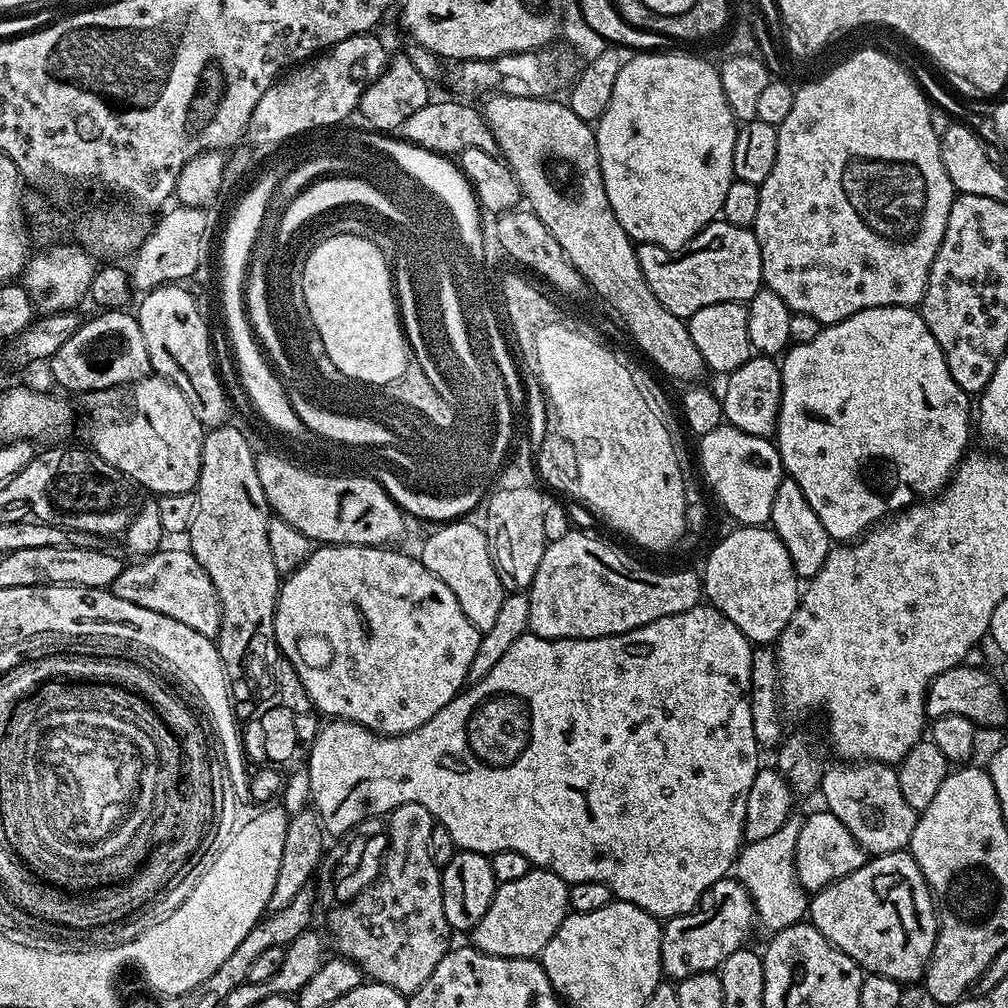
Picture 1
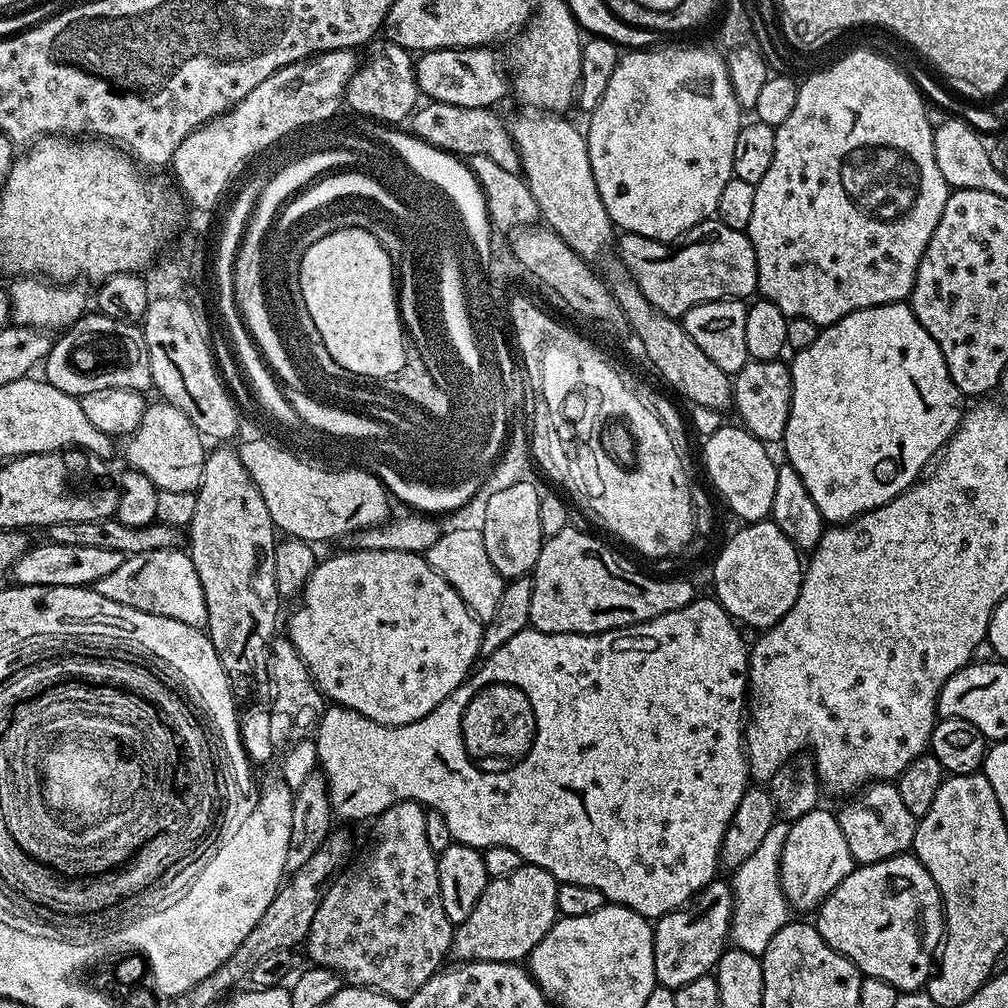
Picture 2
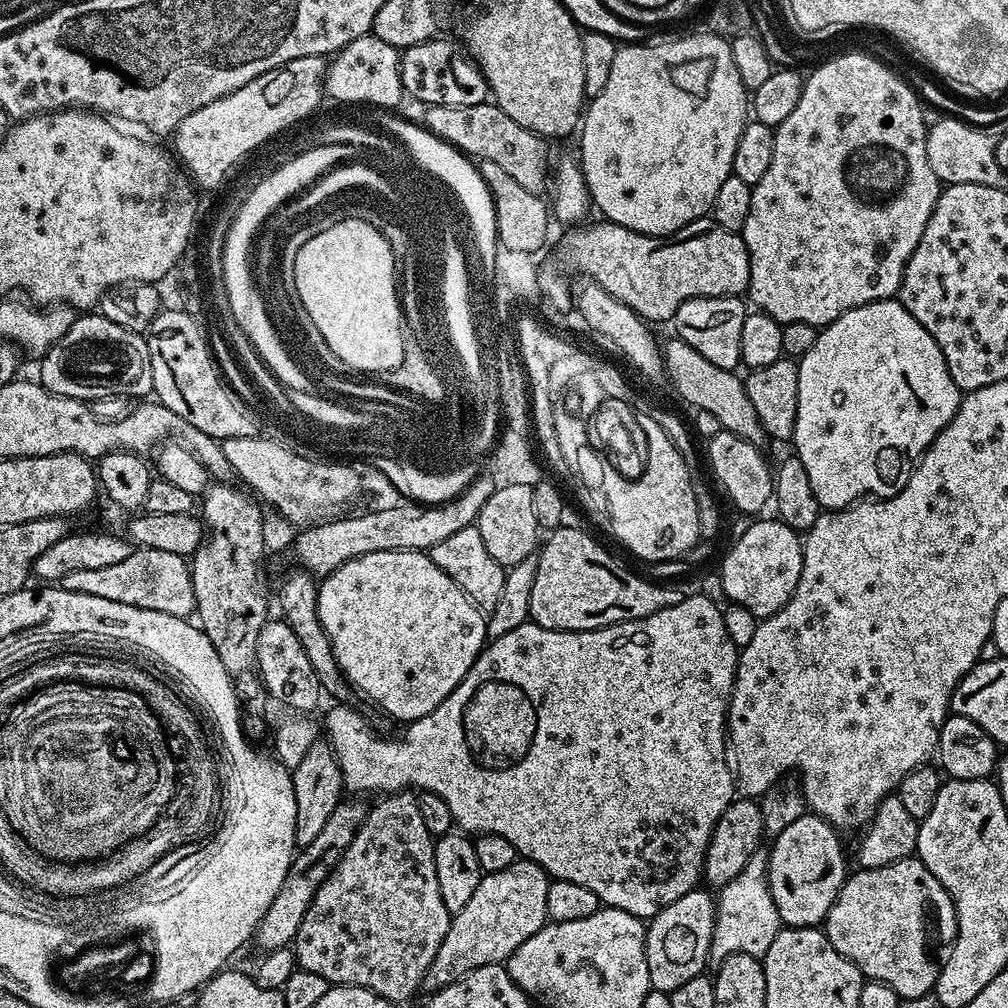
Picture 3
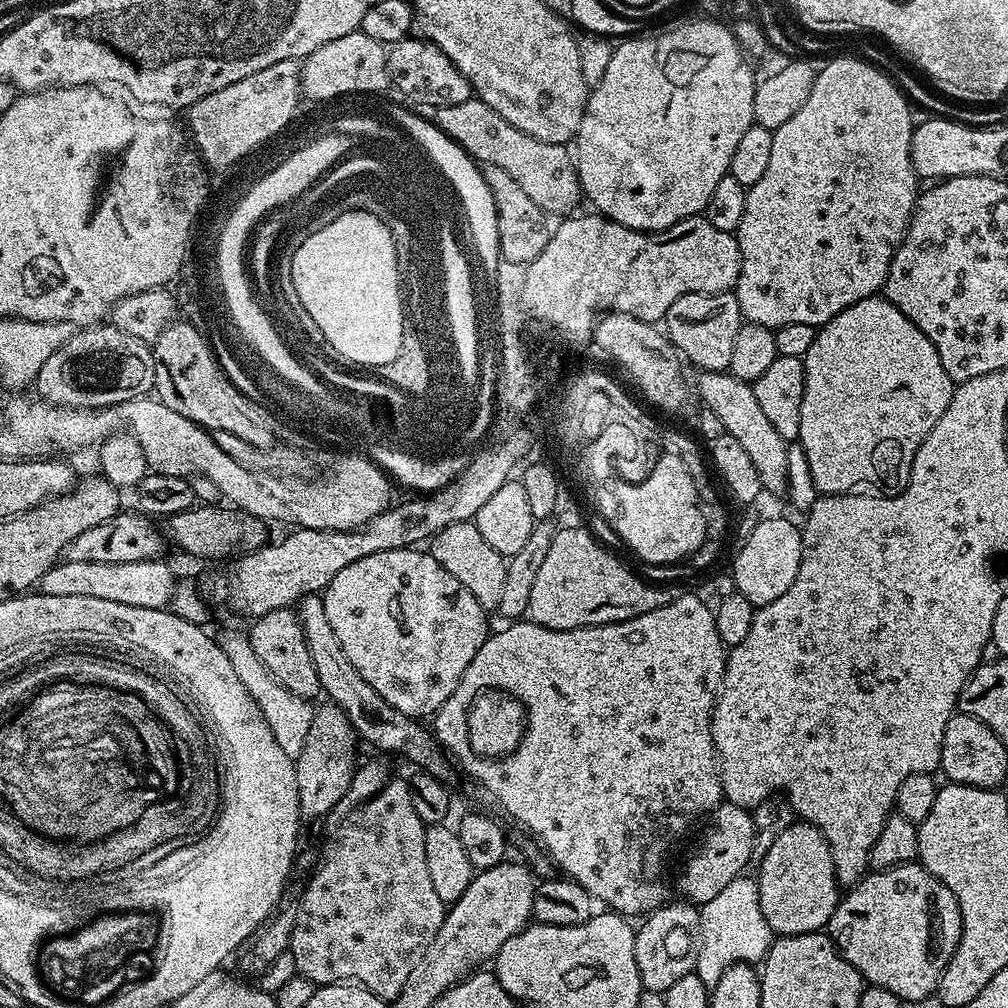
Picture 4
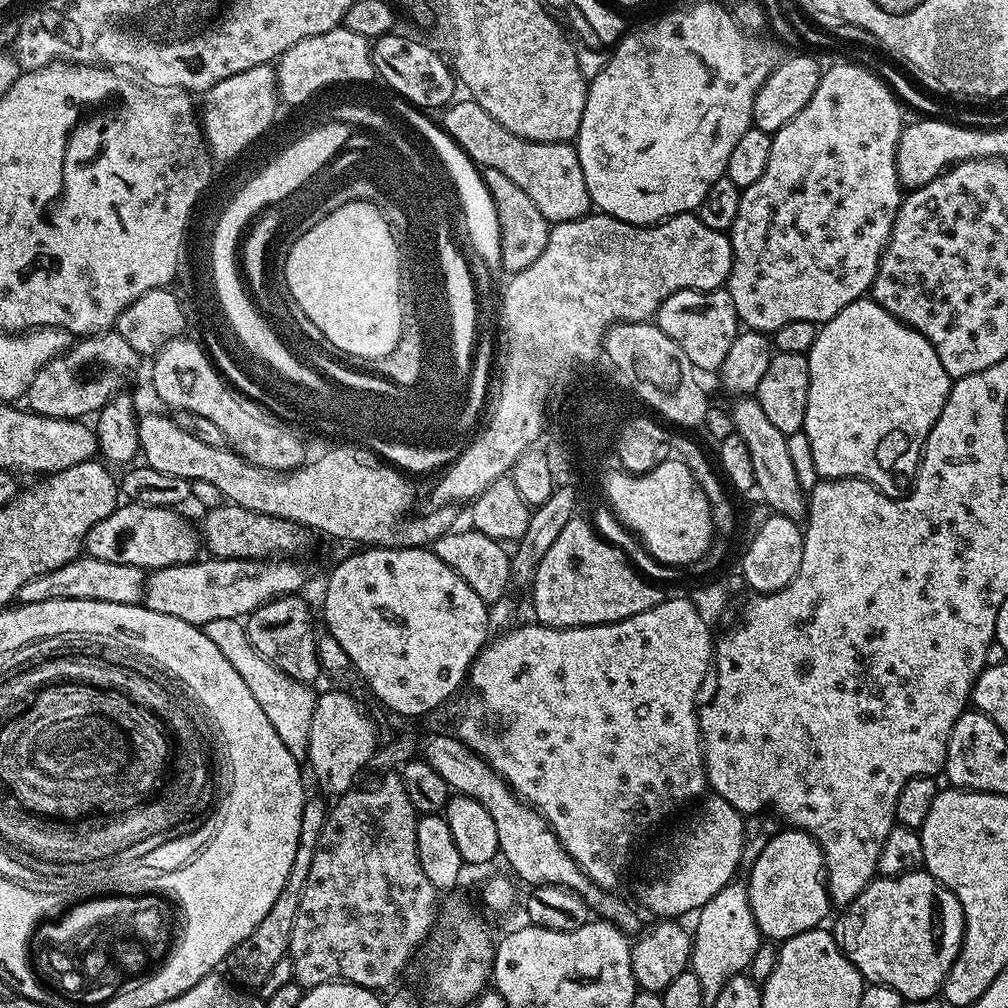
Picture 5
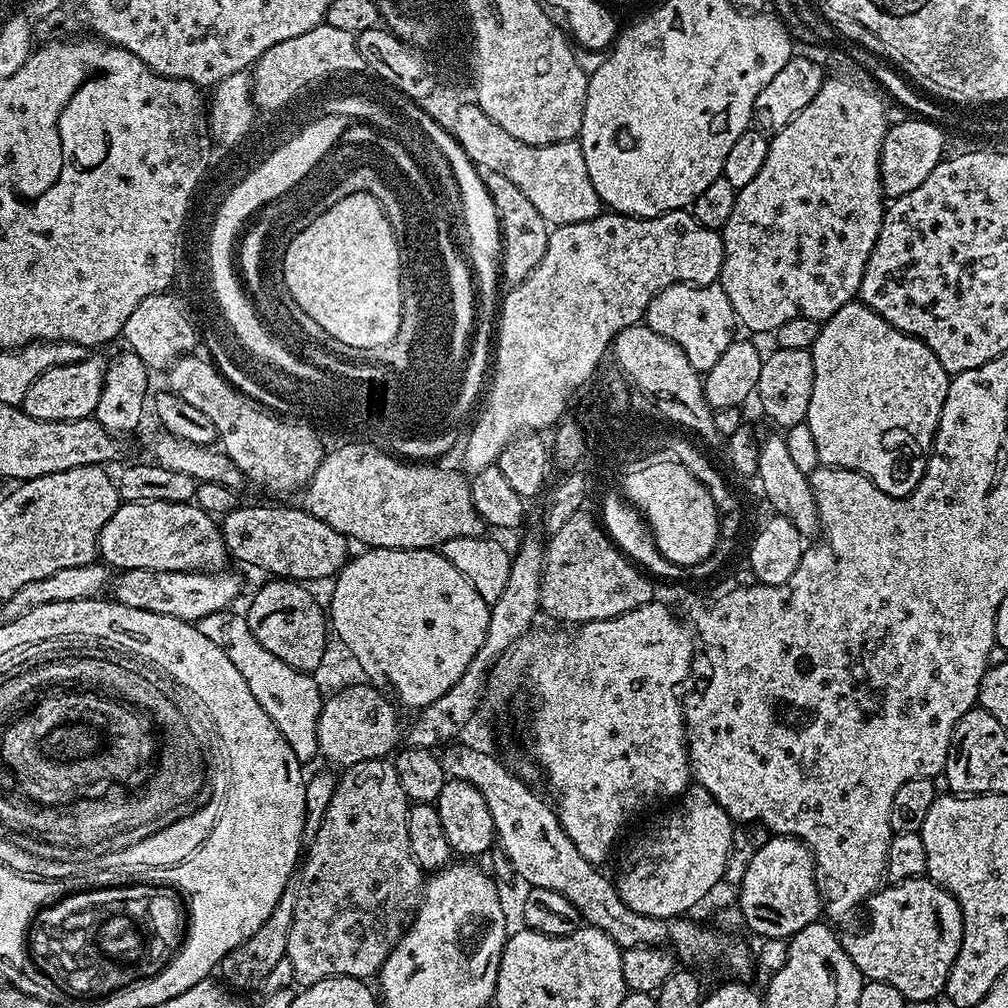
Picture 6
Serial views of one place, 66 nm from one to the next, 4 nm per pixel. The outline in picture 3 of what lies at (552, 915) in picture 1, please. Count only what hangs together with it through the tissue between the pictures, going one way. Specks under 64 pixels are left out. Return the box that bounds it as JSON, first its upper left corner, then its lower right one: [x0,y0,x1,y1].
[423,858,550,992]

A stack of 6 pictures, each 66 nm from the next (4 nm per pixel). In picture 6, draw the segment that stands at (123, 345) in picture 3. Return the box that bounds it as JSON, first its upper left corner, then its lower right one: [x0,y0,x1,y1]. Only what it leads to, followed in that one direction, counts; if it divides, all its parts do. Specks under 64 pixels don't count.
[23,354,108,422]

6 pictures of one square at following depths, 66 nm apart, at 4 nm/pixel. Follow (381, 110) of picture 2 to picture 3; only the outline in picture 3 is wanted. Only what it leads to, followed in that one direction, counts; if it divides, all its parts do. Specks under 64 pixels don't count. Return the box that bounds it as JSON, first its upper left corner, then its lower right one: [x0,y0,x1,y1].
[322,34,405,109]

